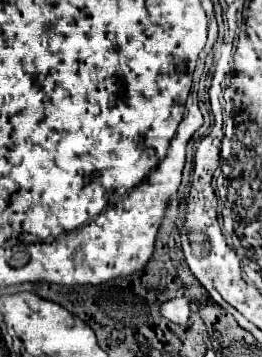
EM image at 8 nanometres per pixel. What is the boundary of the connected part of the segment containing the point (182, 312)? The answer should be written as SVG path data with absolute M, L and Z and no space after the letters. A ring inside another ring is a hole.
M173 298L173 300L167 300L165 304L161 304L161 314L171 320L173 324L187 324L189 320L189 300L187 298Z

